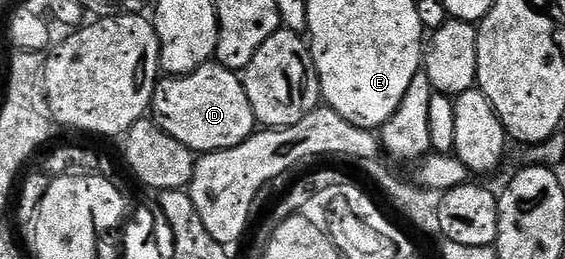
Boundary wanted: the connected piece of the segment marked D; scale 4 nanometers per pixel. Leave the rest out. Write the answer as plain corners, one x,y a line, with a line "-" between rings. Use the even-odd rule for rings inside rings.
216,60
206,62
190,74
162,77
153,93
151,117
159,128
163,128
163,132
167,132
167,136
175,136
179,144
198,155
235,148
249,139
259,126
255,112
251,108
251,100
247,100
247,92
241,83
241,74
221,66

